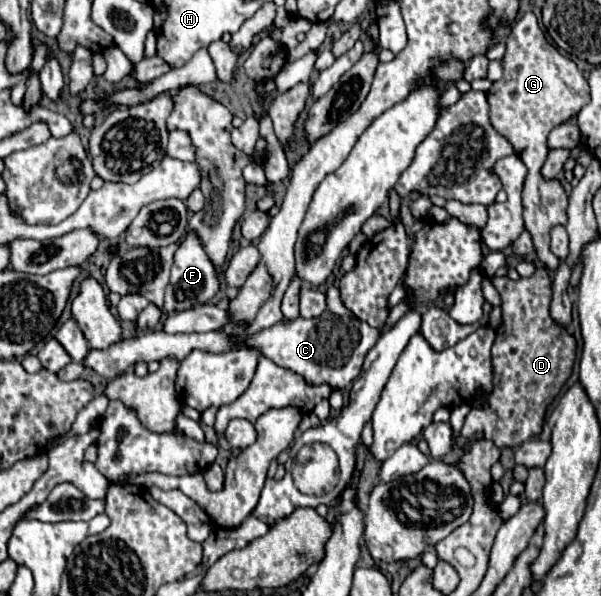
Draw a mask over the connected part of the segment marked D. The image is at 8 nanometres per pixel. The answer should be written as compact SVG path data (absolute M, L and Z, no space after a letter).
M536 266L530 278L520 280L492 278L492 284L502 298L502 324L496 330L492 346L494 390L486 398L488 404L482 408L472 406L462 428L462 438L470 440L476 434L492 440L498 448L514 448L542 432L548 406L572 374L576 340L550 316L552 280L546 268Z

